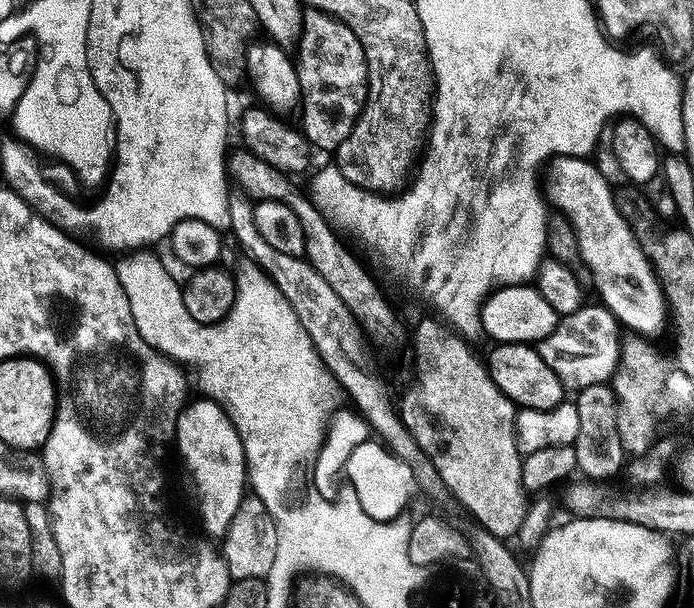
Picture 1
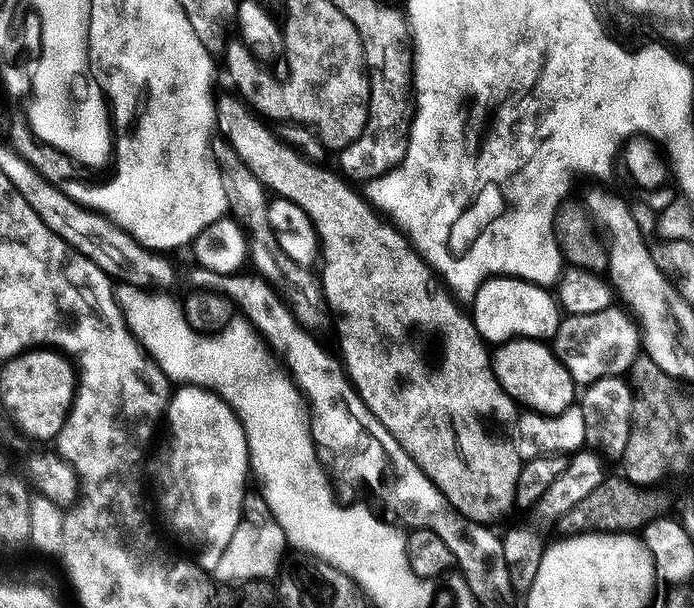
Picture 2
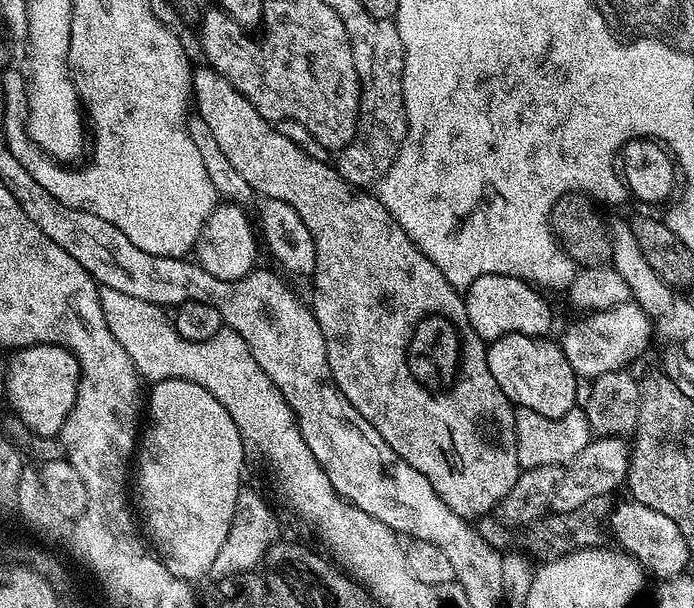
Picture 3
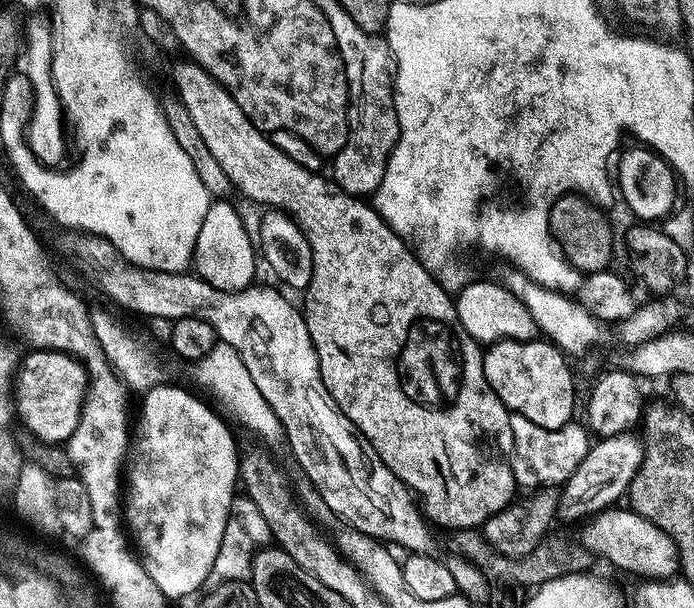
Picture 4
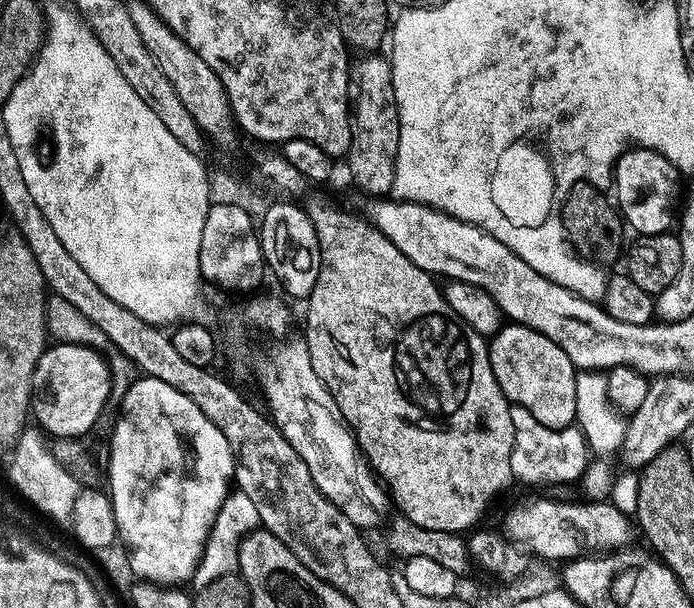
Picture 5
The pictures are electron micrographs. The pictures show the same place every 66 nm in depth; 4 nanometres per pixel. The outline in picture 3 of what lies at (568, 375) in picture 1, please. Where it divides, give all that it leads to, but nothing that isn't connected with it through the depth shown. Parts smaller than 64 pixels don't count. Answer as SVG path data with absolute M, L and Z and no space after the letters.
M620 304L605 312L584 314L565 330L562 347L577 377L595 378L627 369L635 356L643 354L648 339L653 339L654 325L644 312L630 309L628 304Z

